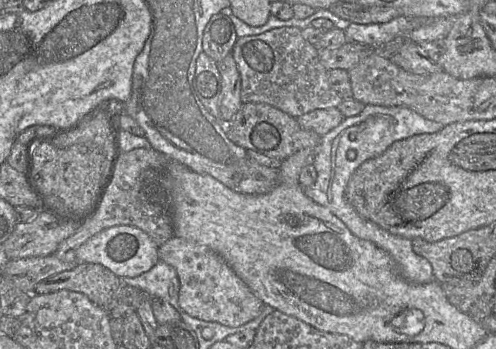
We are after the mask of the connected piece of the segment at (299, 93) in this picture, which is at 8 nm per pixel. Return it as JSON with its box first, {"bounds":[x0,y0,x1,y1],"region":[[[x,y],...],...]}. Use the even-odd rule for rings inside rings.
{"bounds":[231,27,343,118],"region":[[[281,27],[259,35],[238,37],[231,54],[240,73],[242,103],[267,103],[297,118],[316,109],[337,108],[343,101],[330,86],[329,70],[321,63],[318,48],[304,39],[297,27]]]}

